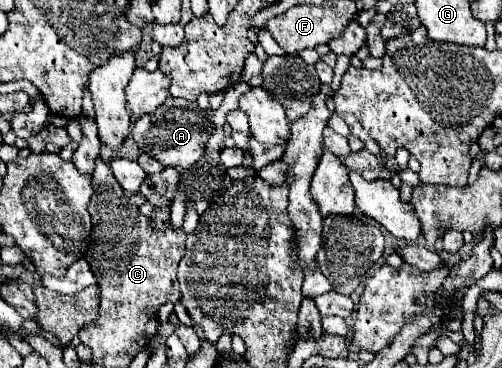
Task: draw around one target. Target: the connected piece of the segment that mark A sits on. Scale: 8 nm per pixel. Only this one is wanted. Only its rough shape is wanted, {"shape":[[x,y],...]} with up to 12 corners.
{"shape":[[168,96],[132,138],[162,166],[190,168],[214,132],[212,110]]}

